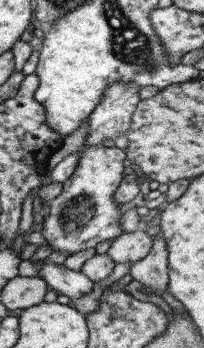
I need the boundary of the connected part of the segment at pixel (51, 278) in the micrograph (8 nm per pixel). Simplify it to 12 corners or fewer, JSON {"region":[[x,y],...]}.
{"region":[[62,264],[38,270],[49,289],[70,299],[90,291],[92,280]]}

